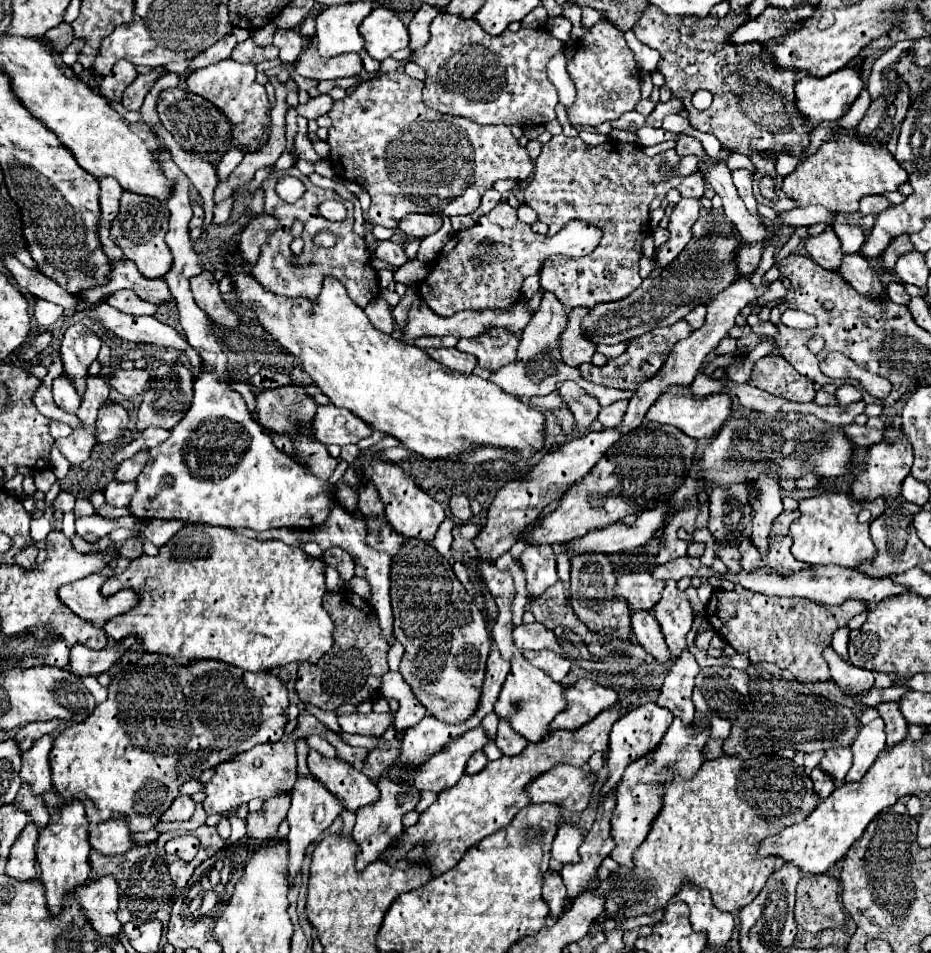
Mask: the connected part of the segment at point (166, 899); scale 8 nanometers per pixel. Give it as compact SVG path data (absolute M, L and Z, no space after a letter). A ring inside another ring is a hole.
M204 825L204 827L196 829L192 835L196 835L200 839L200 851L198 851L198 855L190 863L184 863L182 859L164 853L164 845L170 839L170 833L160 835L150 845L132 847L124 855L116 855L116 859L104 859L104 855L96 855L96 851L92 851L92 855L90 855L90 869L96 871L96 877L112 875L116 879L116 883L118 883L118 899L120 899L118 919L122 923L126 923L126 921L144 923L144 921L150 921L150 919L160 919L164 929L168 927L170 909L172 909L174 901L182 895L184 887L188 885L194 869L202 861L210 859L212 855L216 855L218 851L222 851L226 847L226 841L220 839L216 827Z

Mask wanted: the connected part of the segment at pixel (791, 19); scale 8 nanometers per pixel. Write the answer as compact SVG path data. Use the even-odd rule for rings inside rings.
M806 3L800 7L794 7L792 11L786 11L784 15L780 15L778 11L772 11L772 7L766 7L758 19L746 21L744 25L740 25L730 35L728 41L734 45L764 43L768 39L776 39L778 43L782 43L786 33L794 29L796 21L804 21L810 17L812 17L812 7L808 7Z

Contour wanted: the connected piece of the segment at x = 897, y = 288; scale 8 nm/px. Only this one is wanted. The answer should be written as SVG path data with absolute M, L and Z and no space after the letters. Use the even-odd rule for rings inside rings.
M890 283L886 287L886 293L888 293L890 301L896 303L896 305L908 305L908 301L910 301L910 295L906 293L906 289L904 289L902 283Z

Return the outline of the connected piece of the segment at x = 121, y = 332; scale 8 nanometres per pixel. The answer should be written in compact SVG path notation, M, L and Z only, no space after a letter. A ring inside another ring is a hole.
M106 303L96 305L94 309L86 309L84 311L92 321L100 321L106 329L110 329L114 335L132 341L132 343L150 343L156 347L170 347L170 349L178 349L182 351L192 369L196 373L202 373L204 361L202 357L190 347L190 343L170 325L160 323L156 317L134 317L134 315L126 315Z

